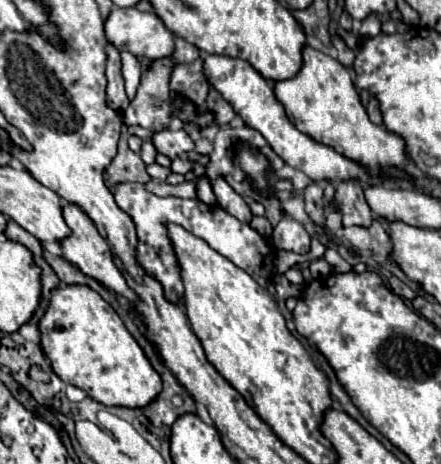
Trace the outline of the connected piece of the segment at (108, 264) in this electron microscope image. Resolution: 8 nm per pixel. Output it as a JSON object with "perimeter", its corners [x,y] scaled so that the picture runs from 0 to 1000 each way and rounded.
{"perimeter":[[[154,435],[141,440],[141,457],[145,457],[150,483],[163,491],[163,509],[150,513],[145,522],[136,522],[141,543],[145,543],[145,556],[150,556],[159,569],[177,573],[195,595],[218,599],[231,616],[259,625],[263,634],[272,634],[272,638],[290,642],[299,655],[308,655],[308,651],[313,651],[313,634],[286,612],[286,599],[281,599],[277,582],[259,569],[259,547],[254,547],[249,526],[240,522],[240,513],[227,509],[222,491],[218,491],[218,483],[204,474],[204,466],[200,466],[186,448],[177,448],[172,440],[154,440]]]}

